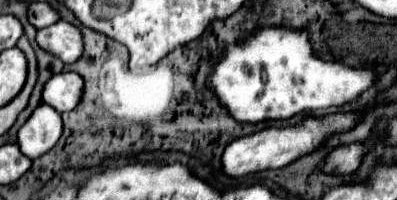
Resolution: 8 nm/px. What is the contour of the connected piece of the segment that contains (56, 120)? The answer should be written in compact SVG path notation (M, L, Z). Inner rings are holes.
M38 105L18 131L18 145L30 159L48 153L62 135L62 117L50 105Z

